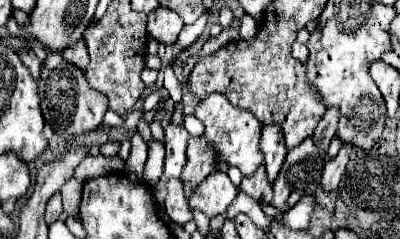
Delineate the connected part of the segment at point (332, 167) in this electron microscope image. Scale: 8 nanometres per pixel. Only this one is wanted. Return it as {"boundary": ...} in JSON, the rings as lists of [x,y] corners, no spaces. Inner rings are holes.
{"boundary":[[[341,148],[339,154],[337,154],[337,158],[325,162],[325,166],[323,166],[323,170],[321,170],[321,180],[319,180],[319,184],[321,184],[321,188],[323,188],[325,192],[337,190],[337,184],[339,184],[339,180],[341,180],[341,174],[345,172],[345,164],[349,162],[349,156],[351,156],[353,152],[355,152],[353,148]]]}

